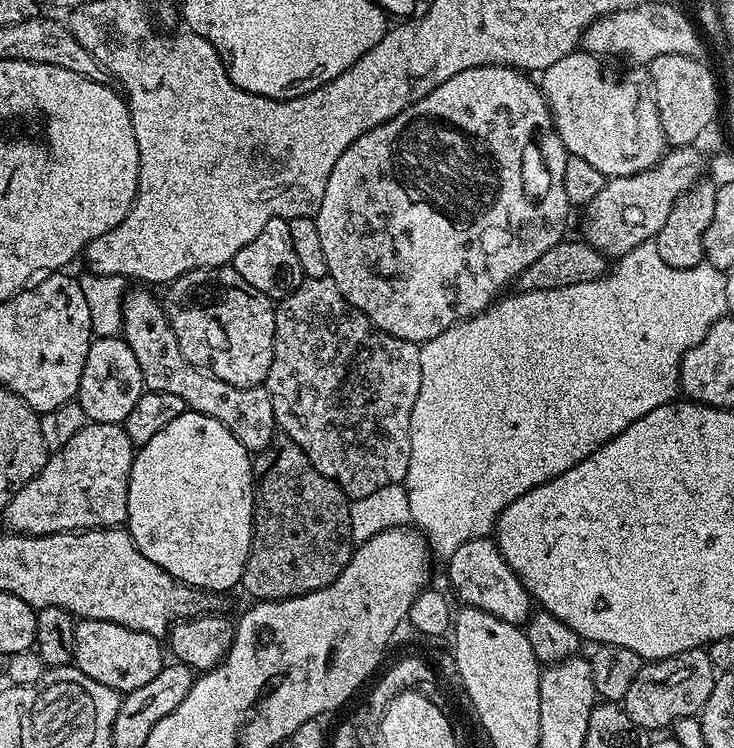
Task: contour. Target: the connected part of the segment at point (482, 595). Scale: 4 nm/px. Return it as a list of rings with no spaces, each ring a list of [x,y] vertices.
[[[485,538],[482,540],[467,540],[462,542],[462,546],[458,546],[454,550],[454,554],[447,557],[448,564],[448,580],[452,583],[454,591],[460,595],[460,604],[469,608],[477,608],[486,614],[494,614],[494,618],[502,618],[502,622],[510,622],[517,626],[524,626],[529,623],[530,617],[534,611],[534,601],[528,595],[526,586],[518,578],[518,574],[514,574],[514,570],[500,556],[500,548],[496,545],[495,539]]]

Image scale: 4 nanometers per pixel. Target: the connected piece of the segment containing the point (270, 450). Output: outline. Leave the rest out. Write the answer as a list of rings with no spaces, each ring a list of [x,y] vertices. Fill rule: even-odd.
[[[277,435],[276,439],[270,442],[268,448],[262,449],[261,452],[255,453],[254,456],[254,507],[252,509],[252,545],[248,561],[244,567],[244,578],[242,588],[245,588],[250,595],[256,596],[257,601],[267,602],[270,600],[289,600],[295,596],[305,596],[311,592],[322,590],[330,586],[346,570],[354,551],[354,541],[352,539],[352,523],[350,522],[350,500],[345,496],[335,482],[330,478],[323,476],[317,468],[306,458],[306,454],[291,438],[286,435]]]

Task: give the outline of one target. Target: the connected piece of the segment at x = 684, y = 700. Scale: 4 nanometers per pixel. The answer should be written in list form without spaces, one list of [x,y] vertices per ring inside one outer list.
[[[704,648],[682,650],[682,654],[674,654],[670,658],[645,662],[642,670],[638,670],[638,678],[630,682],[622,707],[637,728],[668,730],[677,720],[685,720],[704,711],[717,679],[718,669],[712,665]]]

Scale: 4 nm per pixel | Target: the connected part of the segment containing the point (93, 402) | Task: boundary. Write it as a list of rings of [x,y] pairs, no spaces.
[[[123,335],[96,336],[86,354],[78,393],[78,403],[85,417],[94,424],[123,425],[134,408],[134,402],[138,402],[145,390],[142,370],[138,370],[138,358],[134,358],[134,350],[124,341]]]

